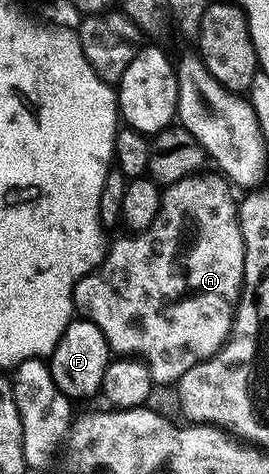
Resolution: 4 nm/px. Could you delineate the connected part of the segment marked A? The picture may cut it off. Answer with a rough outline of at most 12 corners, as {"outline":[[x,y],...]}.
{"outline":[[222,175],[163,188],[75,287],[174,385],[231,335],[245,250]]}

